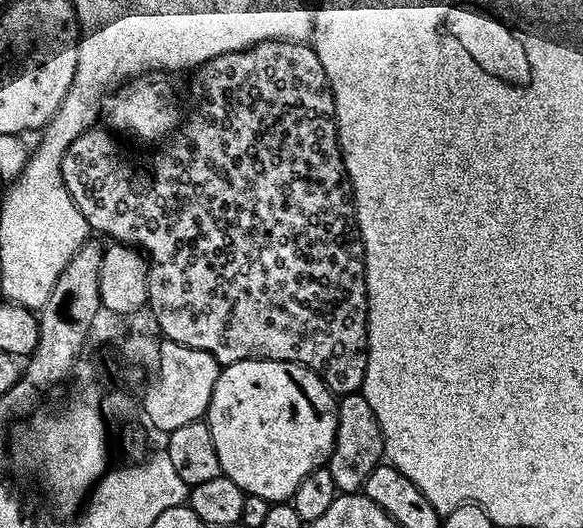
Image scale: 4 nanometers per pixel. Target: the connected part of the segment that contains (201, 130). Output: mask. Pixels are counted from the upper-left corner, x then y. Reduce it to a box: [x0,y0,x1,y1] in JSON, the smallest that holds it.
[63,40,384,494]

